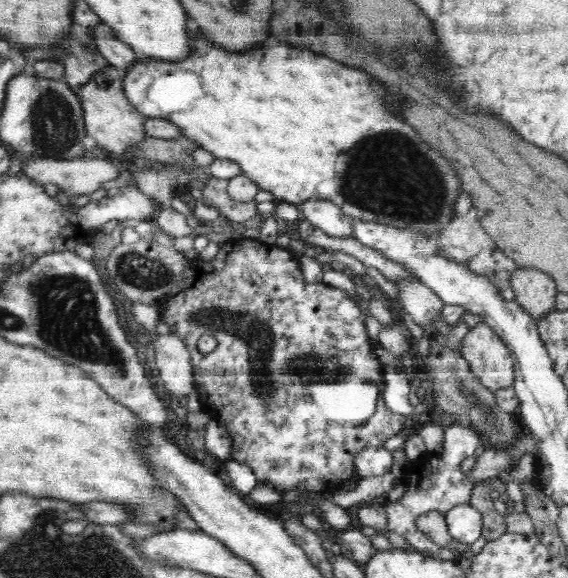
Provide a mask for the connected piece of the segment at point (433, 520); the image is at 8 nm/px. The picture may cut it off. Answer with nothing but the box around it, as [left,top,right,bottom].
[416,511,471,555]

